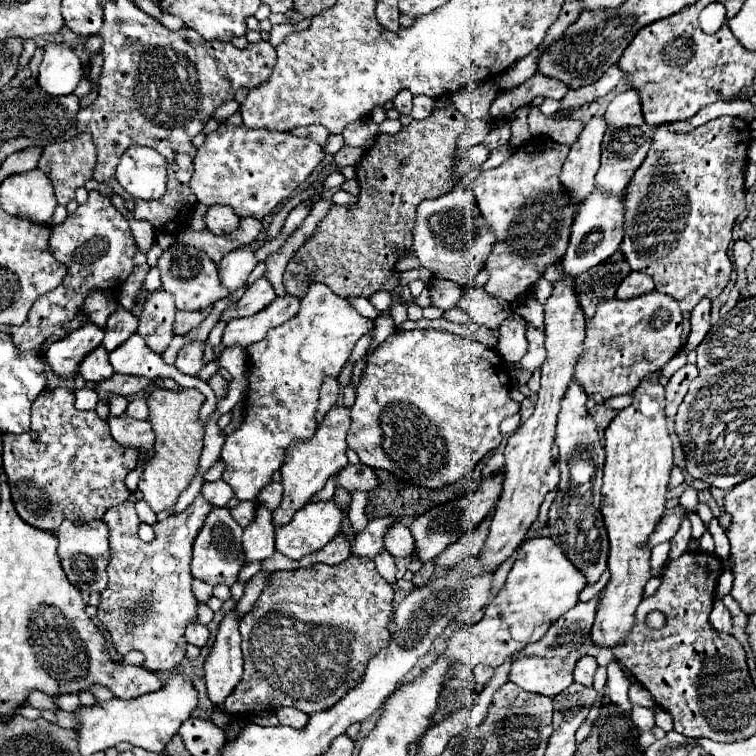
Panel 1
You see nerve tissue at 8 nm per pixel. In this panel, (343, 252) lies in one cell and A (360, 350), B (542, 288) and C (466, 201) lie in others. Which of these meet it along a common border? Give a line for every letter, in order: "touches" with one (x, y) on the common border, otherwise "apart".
A: apart
B: apart
C: touches (418, 206)

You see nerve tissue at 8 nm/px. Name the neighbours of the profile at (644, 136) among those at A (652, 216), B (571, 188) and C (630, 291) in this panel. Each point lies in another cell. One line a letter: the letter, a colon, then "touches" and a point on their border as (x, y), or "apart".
A: touches (644, 158)
B: touches (601, 151)
C: apart

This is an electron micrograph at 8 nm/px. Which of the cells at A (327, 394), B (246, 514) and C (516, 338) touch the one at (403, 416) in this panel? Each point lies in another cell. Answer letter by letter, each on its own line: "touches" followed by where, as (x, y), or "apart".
A: apart
B: apart
C: touches (502, 358)

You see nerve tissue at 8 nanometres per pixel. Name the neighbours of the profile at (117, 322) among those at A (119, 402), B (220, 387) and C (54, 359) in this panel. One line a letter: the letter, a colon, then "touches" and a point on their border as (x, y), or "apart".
A: apart
B: apart
C: touches (103, 335)

